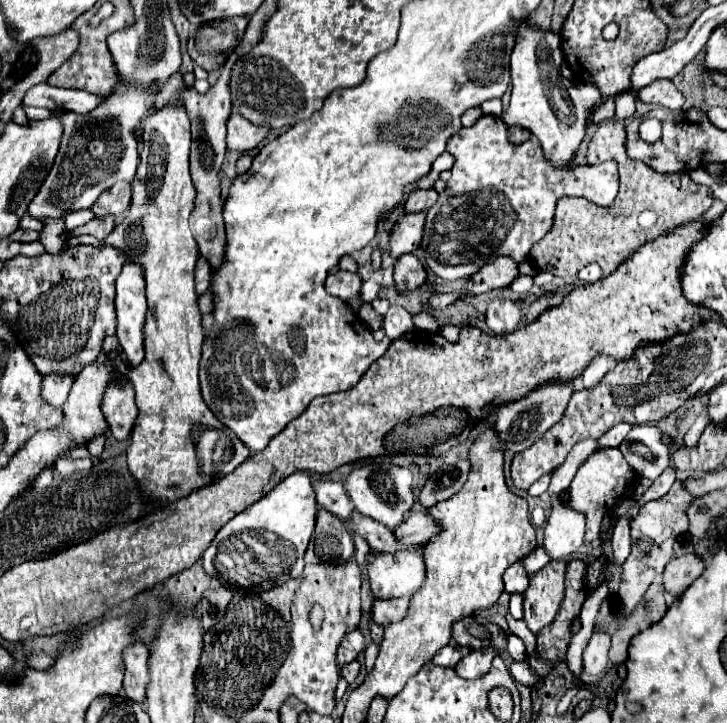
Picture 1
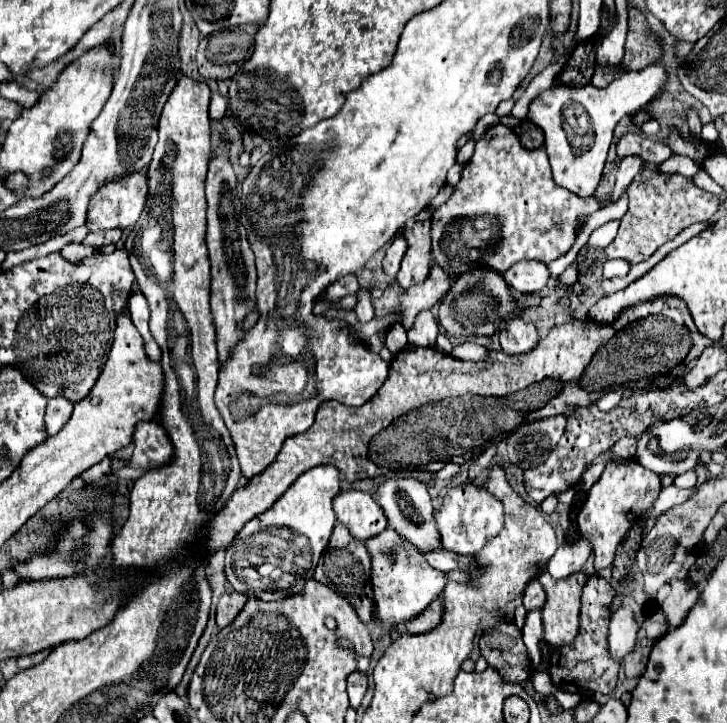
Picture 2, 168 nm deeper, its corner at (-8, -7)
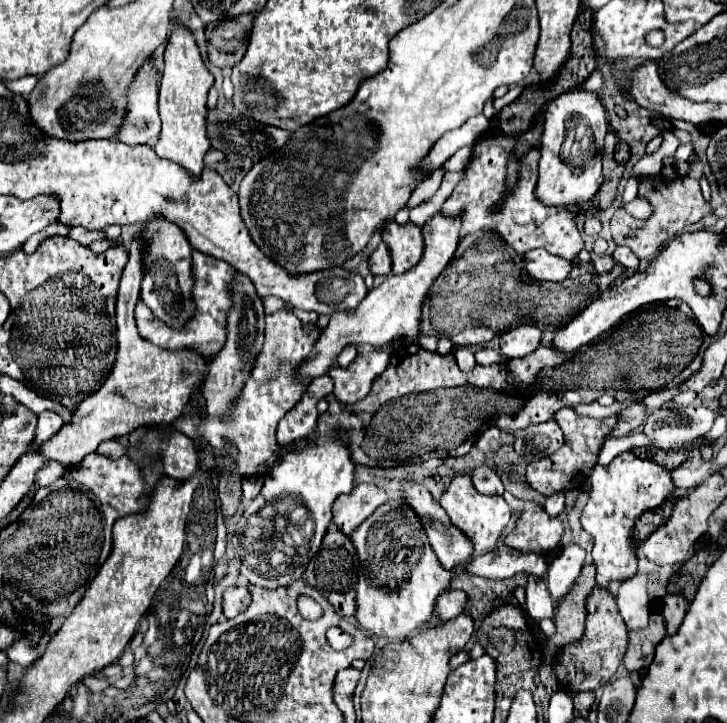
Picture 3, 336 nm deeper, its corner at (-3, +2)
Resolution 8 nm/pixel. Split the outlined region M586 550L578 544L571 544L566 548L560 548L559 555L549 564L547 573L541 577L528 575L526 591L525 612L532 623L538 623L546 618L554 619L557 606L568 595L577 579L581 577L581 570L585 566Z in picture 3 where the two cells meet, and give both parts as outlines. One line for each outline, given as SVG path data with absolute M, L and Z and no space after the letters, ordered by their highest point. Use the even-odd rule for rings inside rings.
M578 544L560 548L559 555L549 564L544 579L556 607L568 595L585 566L586 550Z
M528 575L526 591L525 612L532 623L538 623L546 618L554 619L557 607L547 589L544 576Z

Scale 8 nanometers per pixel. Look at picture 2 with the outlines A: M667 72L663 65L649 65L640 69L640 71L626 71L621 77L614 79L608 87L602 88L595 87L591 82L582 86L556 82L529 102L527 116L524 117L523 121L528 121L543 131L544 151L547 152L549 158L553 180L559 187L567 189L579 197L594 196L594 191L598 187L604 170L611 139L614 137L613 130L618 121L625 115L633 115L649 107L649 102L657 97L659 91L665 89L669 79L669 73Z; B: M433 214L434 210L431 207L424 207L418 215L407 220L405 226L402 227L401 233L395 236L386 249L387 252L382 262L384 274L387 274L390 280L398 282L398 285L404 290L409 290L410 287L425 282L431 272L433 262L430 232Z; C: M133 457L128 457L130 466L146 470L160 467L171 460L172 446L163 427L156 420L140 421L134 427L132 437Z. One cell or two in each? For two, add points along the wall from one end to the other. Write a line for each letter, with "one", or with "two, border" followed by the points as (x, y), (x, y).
A: one
B: two, border (401, 232), (407, 241), (407, 247), (400, 261), (395, 279)
C: one

